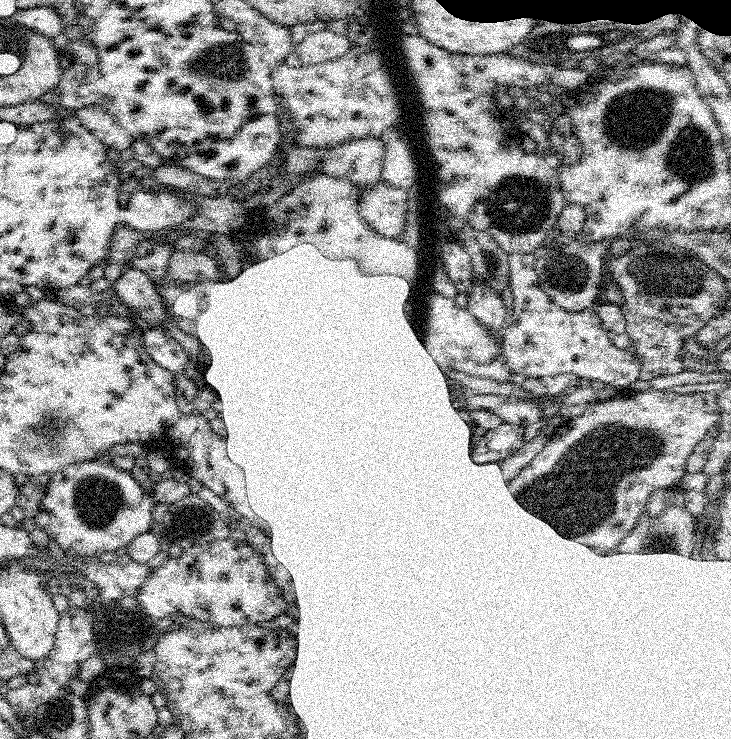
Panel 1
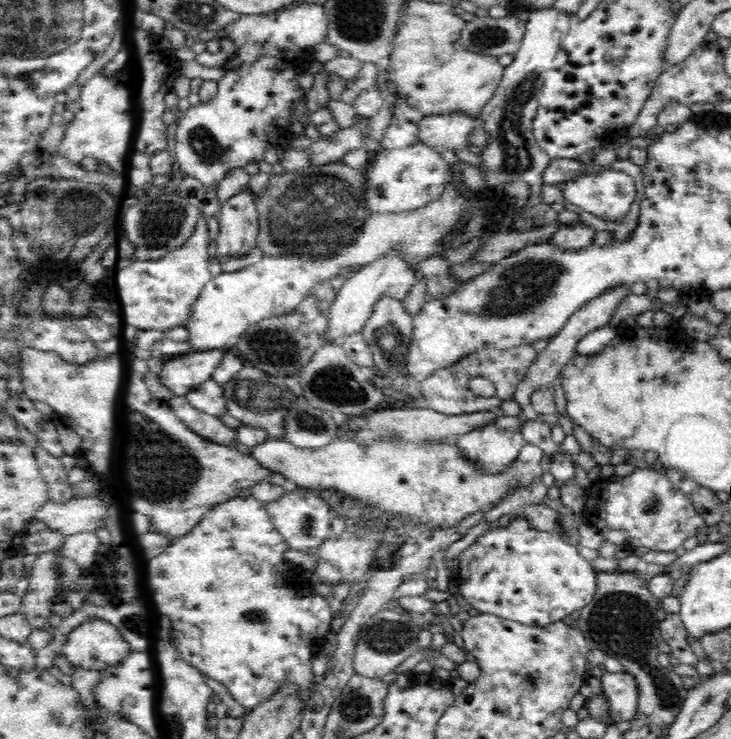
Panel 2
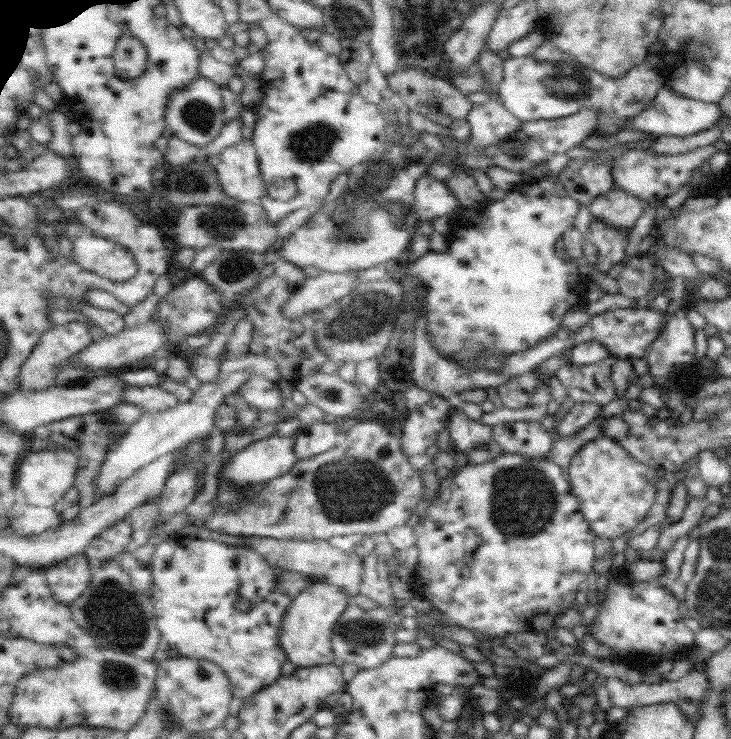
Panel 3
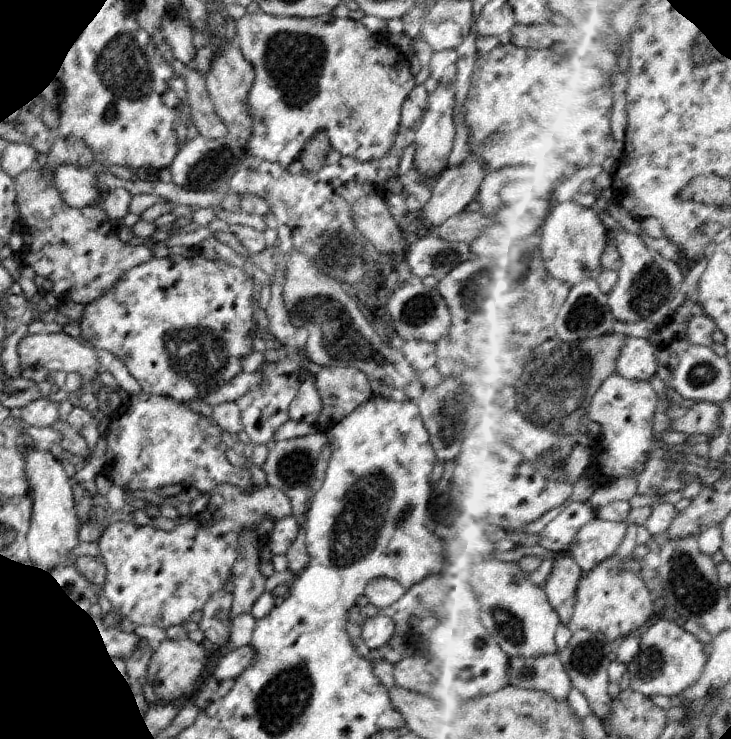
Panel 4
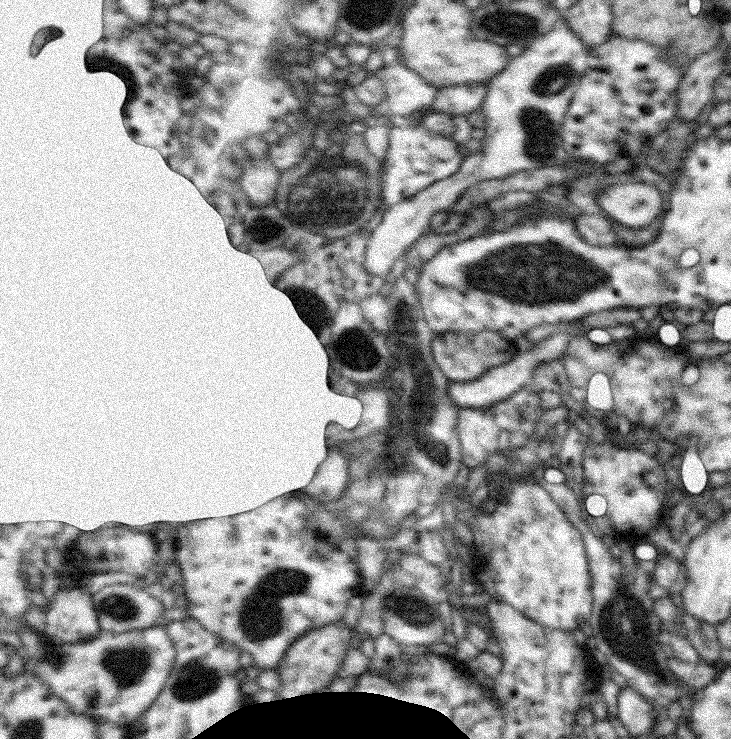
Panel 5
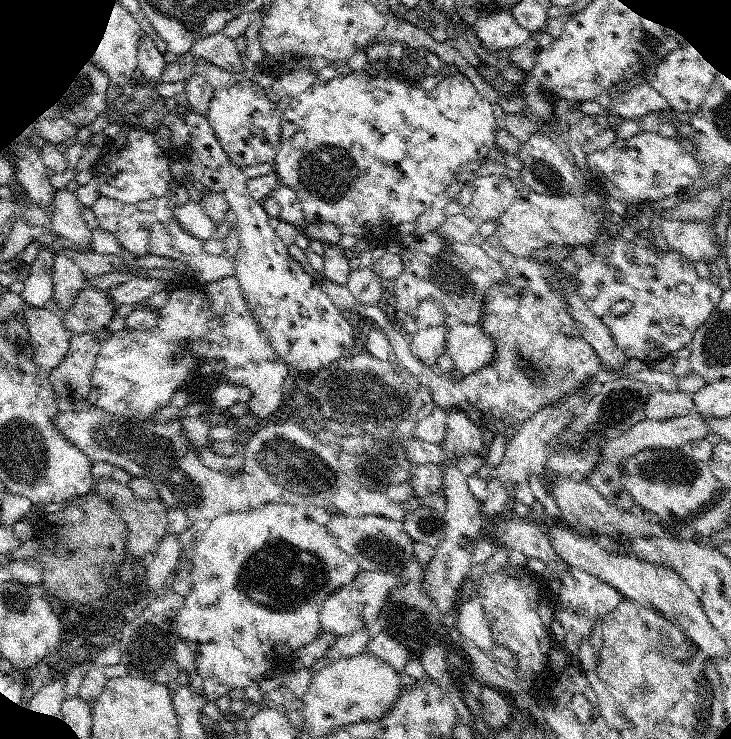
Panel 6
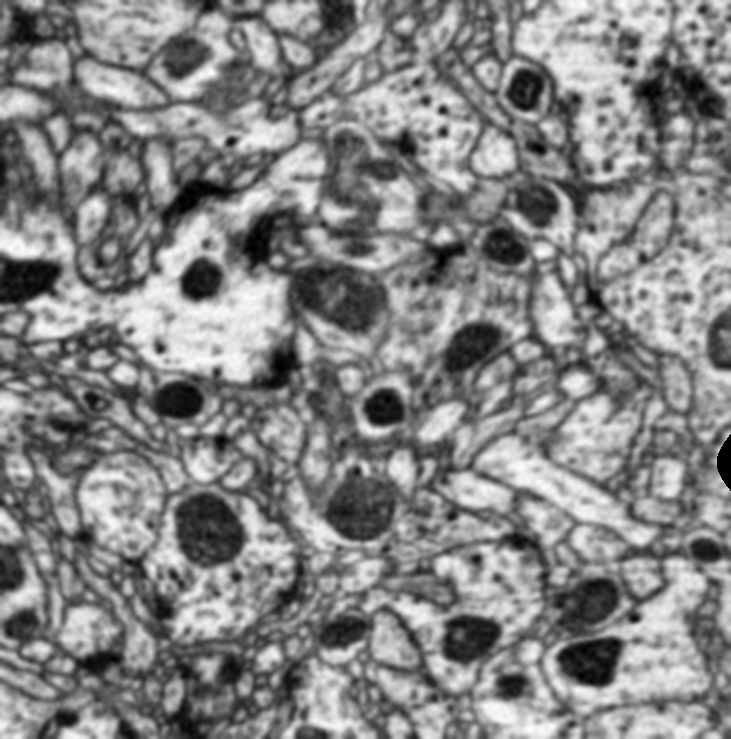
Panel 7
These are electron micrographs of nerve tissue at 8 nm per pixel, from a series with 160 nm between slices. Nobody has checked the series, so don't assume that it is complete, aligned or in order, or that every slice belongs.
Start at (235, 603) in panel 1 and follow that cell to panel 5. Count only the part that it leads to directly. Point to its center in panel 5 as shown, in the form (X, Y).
(533, 554)

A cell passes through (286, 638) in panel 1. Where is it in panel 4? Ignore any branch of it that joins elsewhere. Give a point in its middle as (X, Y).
(77, 251)

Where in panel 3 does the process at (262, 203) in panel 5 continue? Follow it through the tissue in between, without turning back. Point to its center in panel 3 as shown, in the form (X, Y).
(238, 168)

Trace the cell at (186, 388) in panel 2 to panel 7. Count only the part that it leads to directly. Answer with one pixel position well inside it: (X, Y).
(573, 381)

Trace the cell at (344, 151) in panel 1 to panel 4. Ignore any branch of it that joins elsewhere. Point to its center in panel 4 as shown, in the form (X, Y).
(559, 588)

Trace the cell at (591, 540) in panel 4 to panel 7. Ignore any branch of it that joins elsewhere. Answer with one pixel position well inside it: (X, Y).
(300, 57)

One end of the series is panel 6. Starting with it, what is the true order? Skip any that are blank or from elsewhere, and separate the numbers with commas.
6, 3, 7, 4, 5, 2, 1

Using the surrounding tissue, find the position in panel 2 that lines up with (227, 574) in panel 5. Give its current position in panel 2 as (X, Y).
(202, 609)

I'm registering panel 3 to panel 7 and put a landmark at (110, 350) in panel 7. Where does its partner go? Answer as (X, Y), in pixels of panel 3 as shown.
(607, 316)

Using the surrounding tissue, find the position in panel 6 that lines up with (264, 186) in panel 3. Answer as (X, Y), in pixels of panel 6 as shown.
(343, 568)

